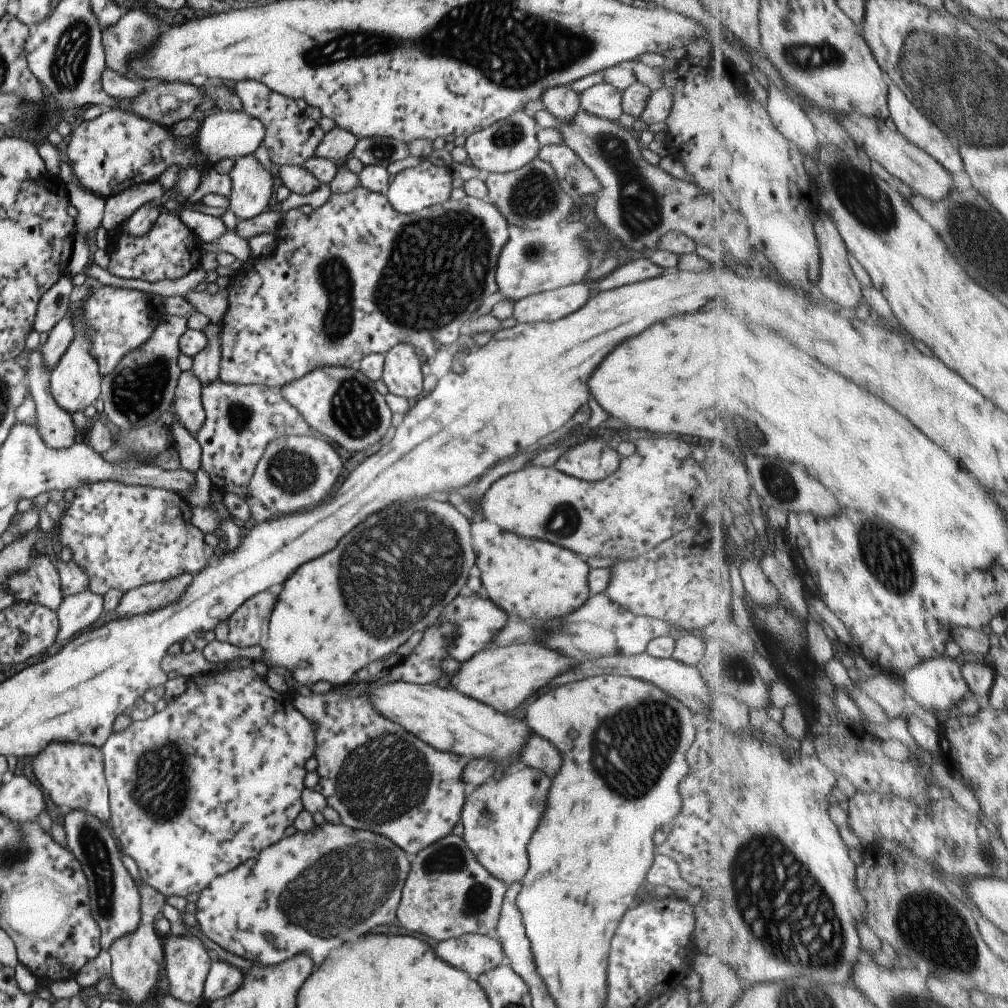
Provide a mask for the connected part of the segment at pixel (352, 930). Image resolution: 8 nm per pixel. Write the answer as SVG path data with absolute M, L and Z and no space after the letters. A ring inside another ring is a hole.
M325 820L312 830L296 831L292 836L280 839L245 863L214 878L199 892L195 901L195 917L202 932L224 950L253 963L275 965L284 961L274 960L274 952L278 952L278 940L282 940L282 932L278 932L278 928L282 926L294 926L298 940L306 936L302 926L326 926L328 948L336 948L342 942L374 930L378 924L392 924L397 920L401 892L411 867L410 859L407 853L385 836Z

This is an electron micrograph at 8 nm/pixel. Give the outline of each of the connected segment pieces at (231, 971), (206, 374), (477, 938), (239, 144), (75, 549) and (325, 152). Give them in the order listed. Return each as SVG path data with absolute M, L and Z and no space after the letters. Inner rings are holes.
M221 960L213 962L204 983L202 998L209 1002L230 996L243 981L243 972Z
M210 321L201 330L207 338L207 347L204 347L192 358L191 370L199 378L201 386L216 381L219 378L219 362L221 359L221 325Z
M473 933L440 941L436 954L453 967L466 971L473 978L490 972L505 963L501 942L491 937Z
M211 111L201 120L198 132L197 152L208 166L214 166L220 160L232 160L253 154L262 146L265 130L263 124L253 116L242 111Z
M96 481L75 490L74 500L69 504L69 507L63 512L58 522L58 528L60 529L58 540L60 544L66 548L72 550L72 561L78 566L79 570L83 571L87 576L89 588L88 590L95 592L96 594L103 595L109 590L116 589L125 593L133 588L138 588L143 584L164 582L184 573L192 573L193 575L199 573L208 566L210 557L214 552L210 545L204 541L204 533L191 521L193 513L193 507L182 496L182 494L174 492L170 489L157 489L154 487L143 487L136 485L127 485L122 481Z
M338 126L325 133L322 142L316 149L315 156L343 163L354 150L359 141L351 132Z

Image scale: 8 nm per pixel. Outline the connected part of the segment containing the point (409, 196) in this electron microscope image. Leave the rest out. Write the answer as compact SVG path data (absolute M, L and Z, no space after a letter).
M419 159L416 166L402 169L388 186L386 198L401 213L413 213L451 198L453 178L449 166Z

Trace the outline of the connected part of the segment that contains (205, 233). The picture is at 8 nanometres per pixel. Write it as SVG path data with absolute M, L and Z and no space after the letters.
M180 207L177 212L180 220L188 225L188 228L200 238L203 243L213 243L223 237L228 230L220 217L206 215L196 211L194 208Z

